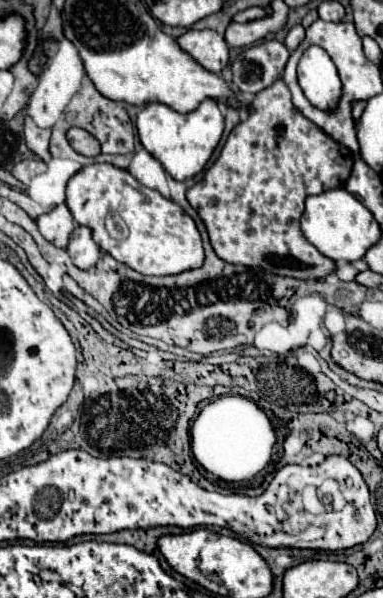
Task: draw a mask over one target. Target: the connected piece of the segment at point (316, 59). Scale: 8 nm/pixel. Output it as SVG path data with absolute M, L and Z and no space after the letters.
M309 46L299 62L297 68L297 76L299 76L299 86L303 88L307 100L321 108L333 108L339 102L339 76L337 76L337 68L333 64L333 60L329 58L329 54L319 48L319 46Z

